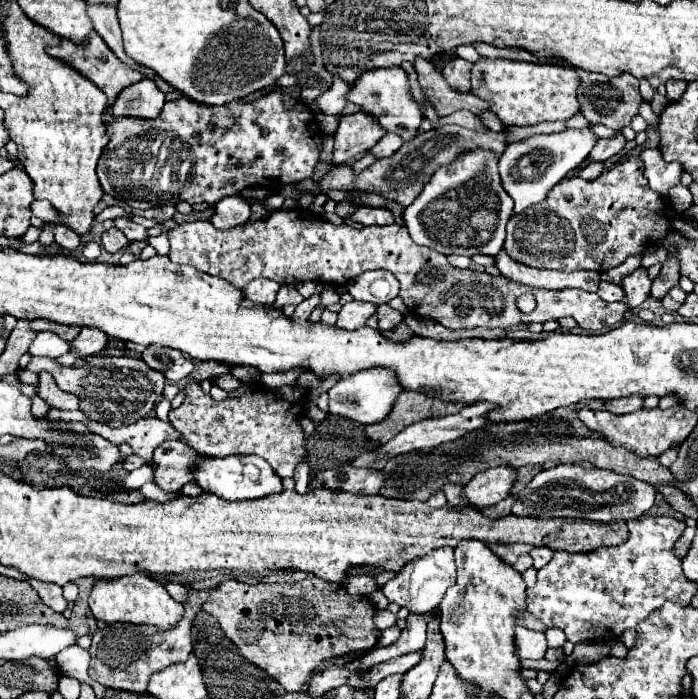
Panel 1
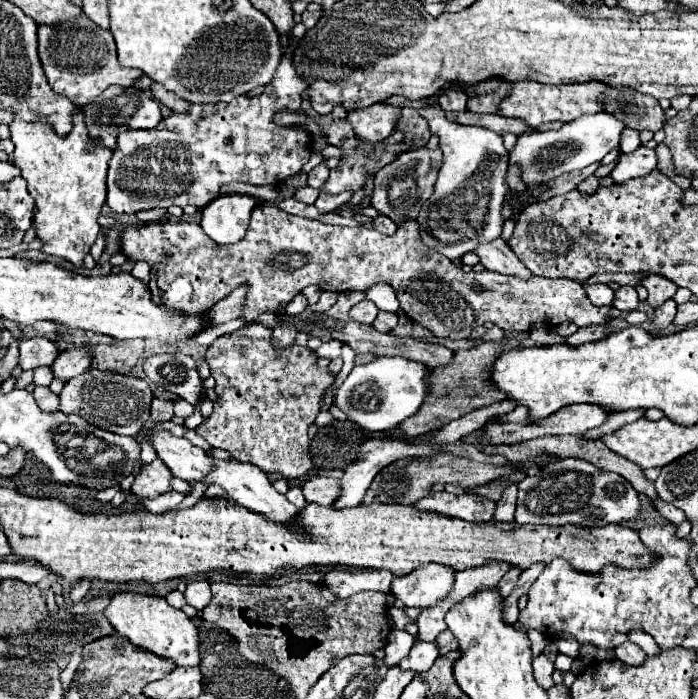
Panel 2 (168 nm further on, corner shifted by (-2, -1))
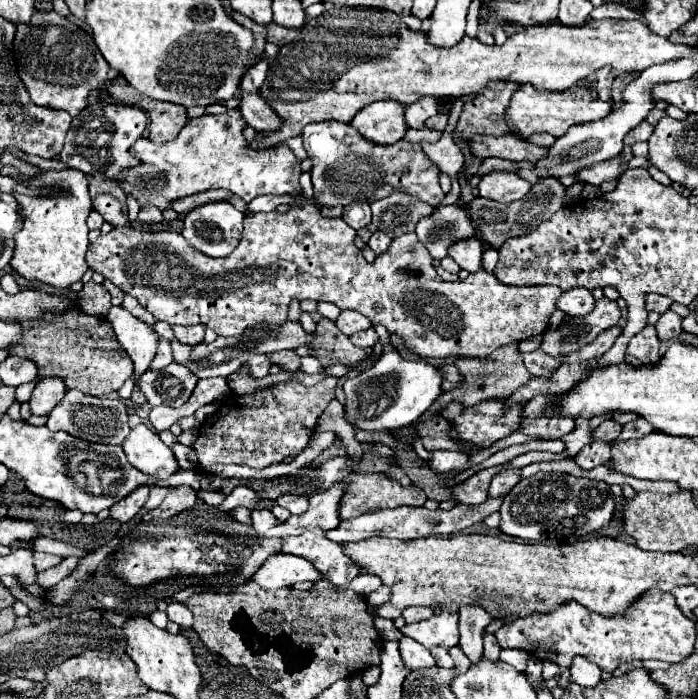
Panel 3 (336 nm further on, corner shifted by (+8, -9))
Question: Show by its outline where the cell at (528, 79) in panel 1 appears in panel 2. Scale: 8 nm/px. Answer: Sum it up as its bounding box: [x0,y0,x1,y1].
[500,81,606,127]

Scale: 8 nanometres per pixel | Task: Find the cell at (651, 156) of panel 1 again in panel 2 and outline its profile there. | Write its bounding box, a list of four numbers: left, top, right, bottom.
[610,145,658,183]

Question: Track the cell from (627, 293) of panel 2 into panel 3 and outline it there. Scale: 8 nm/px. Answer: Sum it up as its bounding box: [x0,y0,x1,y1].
[542,297,620,357]

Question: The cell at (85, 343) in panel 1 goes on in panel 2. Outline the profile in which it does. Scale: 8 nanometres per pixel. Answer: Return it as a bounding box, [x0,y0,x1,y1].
[52,349,90,383]

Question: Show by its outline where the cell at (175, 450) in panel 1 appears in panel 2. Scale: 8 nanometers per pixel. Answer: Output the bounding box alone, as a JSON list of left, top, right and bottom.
[132,459,172,499]

